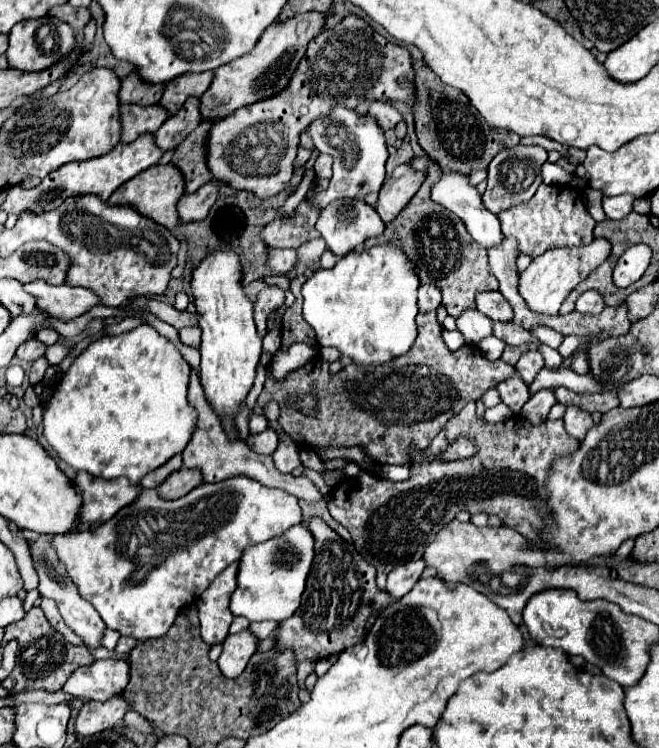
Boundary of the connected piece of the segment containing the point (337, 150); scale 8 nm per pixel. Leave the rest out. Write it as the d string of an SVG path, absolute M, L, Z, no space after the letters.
M340 105L334 107L328 117L312 121L308 131L312 135L314 149L334 157L334 175L330 179L328 189L308 197L314 207L324 209L330 201L342 197L362 199L370 191L380 191L384 183L384 163L388 159L388 151L384 143L384 131L380 129L378 121L374 121L374 117L370 117L368 113L358 115L354 109L346 109Z

